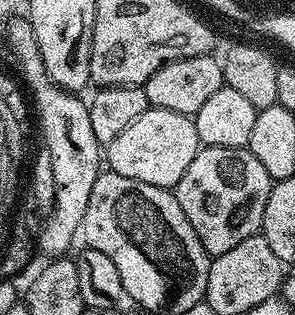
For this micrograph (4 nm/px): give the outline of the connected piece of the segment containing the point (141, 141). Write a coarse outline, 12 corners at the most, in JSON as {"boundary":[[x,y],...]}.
{"boundary":[[149,106],[105,148],[109,170],[173,189],[200,149],[193,118]]}

